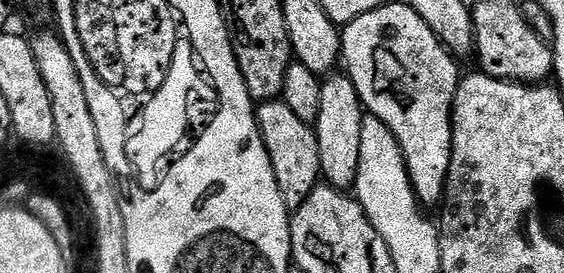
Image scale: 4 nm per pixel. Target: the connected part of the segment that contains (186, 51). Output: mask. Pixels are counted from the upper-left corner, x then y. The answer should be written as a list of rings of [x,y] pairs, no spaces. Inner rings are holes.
[[[179,17],[176,24],[176,48],[172,64],[168,70],[166,81],[162,89],[158,89],[156,94],[147,100],[144,107],[144,120],[140,123],[140,132],[133,134],[126,141],[125,164],[136,165],[140,169],[140,179],[144,187],[152,189],[156,179],[154,179],[154,165],[162,153],[166,153],[176,139],[156,139],[156,131],[162,131],[164,135],[180,135],[184,127],[184,105],[186,105],[186,95],[190,89],[198,89],[204,85],[210,85],[210,73],[208,63],[204,63],[204,55],[200,55],[200,47],[196,47],[192,41],[192,27],[188,27],[187,17]],[[174,123],[174,127],[172,127]]]

